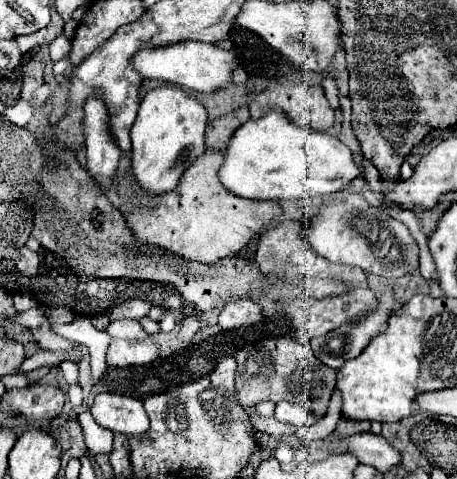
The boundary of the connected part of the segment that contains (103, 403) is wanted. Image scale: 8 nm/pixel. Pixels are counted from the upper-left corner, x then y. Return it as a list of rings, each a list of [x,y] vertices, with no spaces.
[[[97,394],[91,414],[103,428],[123,434],[143,434],[149,428],[149,418],[143,402],[123,394]]]

